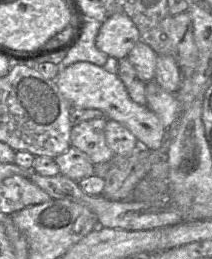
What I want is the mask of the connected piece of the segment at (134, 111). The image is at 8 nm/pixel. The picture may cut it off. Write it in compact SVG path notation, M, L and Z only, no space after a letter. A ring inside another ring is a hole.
M76 62L60 70L54 81L71 108L98 109L107 119L115 120L130 130L140 146L150 150L162 146L167 129L148 106L139 105L129 97L117 74L109 73L90 62Z

